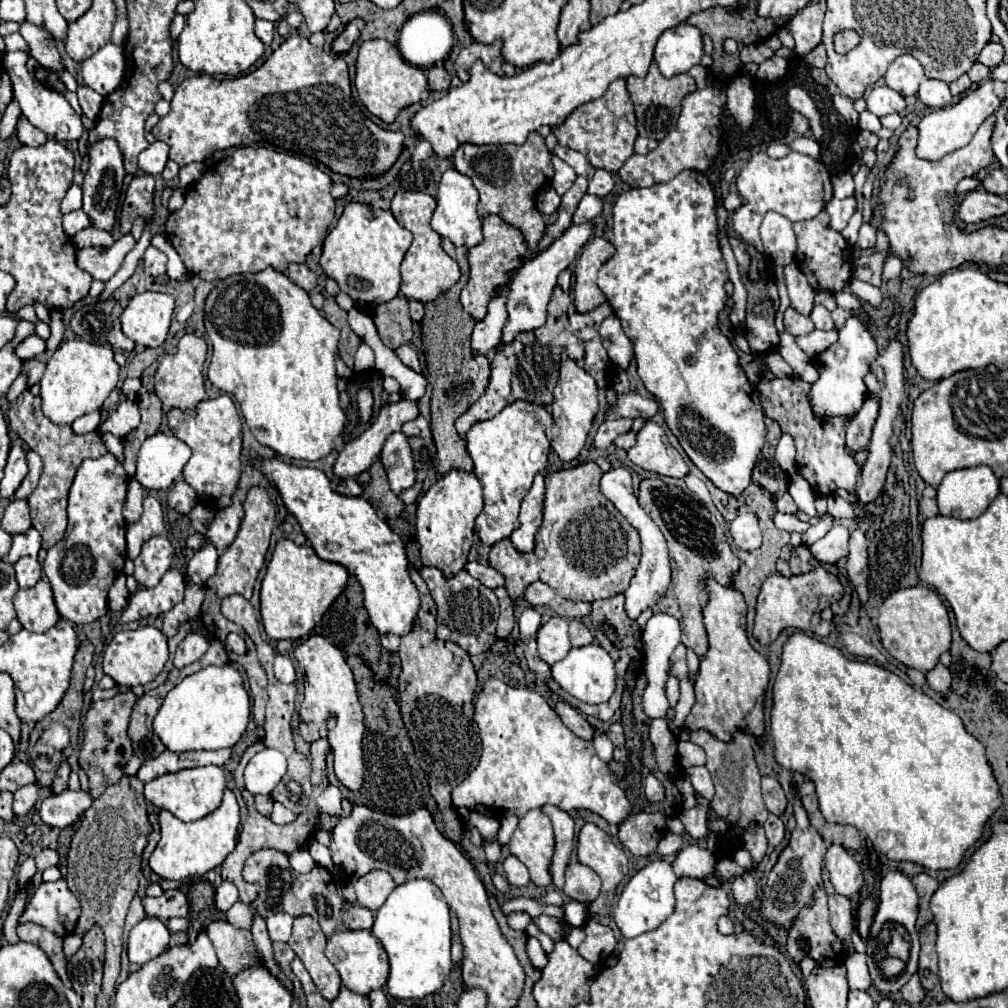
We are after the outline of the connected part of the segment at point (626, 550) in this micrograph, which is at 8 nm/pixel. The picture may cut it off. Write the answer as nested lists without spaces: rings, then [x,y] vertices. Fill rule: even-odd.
[[[596,462],[550,472],[546,476],[544,522],[536,534],[536,548],[530,554],[522,554],[508,538],[492,546],[490,566],[504,576],[504,586],[512,600],[522,598],[526,586],[534,580],[546,582],[568,600],[584,602],[610,598],[628,588],[638,566],[640,538],[626,518],[622,522],[614,504],[600,492],[600,476],[602,470]],[[602,514],[614,522],[604,522]]]

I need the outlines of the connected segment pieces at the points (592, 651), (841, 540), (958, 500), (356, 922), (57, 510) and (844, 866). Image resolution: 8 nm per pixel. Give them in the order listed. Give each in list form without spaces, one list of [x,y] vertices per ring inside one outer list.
[[[592,642],[588,646],[572,648],[566,658],[562,658],[560,662],[556,662],[552,666],[552,676],[568,694],[572,694],[574,698],[578,698],[578,700],[582,700],[586,704],[608,702],[610,696],[614,694],[614,686],[616,686],[614,660],[596,642]]]
[[[834,524],[832,530],[810,546],[816,560],[824,564],[836,564],[842,556],[848,556],[848,528],[844,524]]]
[[[988,466],[952,470],[938,486],[938,510],[942,516],[972,520],[1000,494],[998,478]]]
[[[352,904],[346,912],[344,912],[344,918],[342,918],[344,926],[350,928],[350,930],[370,930],[372,924],[374,924],[374,914],[360,906],[360,904]]]
[[[24,390],[12,404],[8,412],[10,428],[24,440],[30,450],[42,456],[44,462],[44,472],[40,476],[40,482],[36,490],[28,498],[30,514],[32,514],[32,526],[40,532],[42,536],[42,548],[52,548],[64,538],[66,532],[66,504],[68,504],[68,492],[72,488],[72,480],[76,476],[76,470],[86,458],[96,458],[104,456],[106,446],[102,442],[100,432],[88,432],[88,434],[76,434],[70,426],[56,426],[52,424],[44,414],[42,414],[42,400],[34,396],[30,390]]]
[[[832,844],[824,856],[824,866],[830,872],[830,882],[834,890],[846,898],[852,898],[860,892],[864,876],[854,858],[838,844]]]

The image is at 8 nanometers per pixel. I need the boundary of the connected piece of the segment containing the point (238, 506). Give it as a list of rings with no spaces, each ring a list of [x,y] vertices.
[[[234,496],[232,498],[232,504],[228,508],[222,508],[216,512],[216,518],[214,522],[210,524],[208,532],[206,532],[206,538],[218,548],[226,548],[234,542],[236,538],[236,532],[238,532],[238,526],[240,526],[240,520],[242,520],[242,502]]]

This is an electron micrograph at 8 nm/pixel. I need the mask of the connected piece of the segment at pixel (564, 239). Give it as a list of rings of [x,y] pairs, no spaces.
[[[580,224],[580,226],[570,226],[558,240],[554,240],[544,252],[538,252],[532,260],[526,260],[518,272],[514,274],[510,286],[508,286],[508,300],[506,300],[506,310],[508,310],[508,324],[504,326],[502,332],[502,344],[510,344],[520,332],[532,332],[540,328],[546,322],[546,306],[550,302],[552,290],[556,286],[556,278],[562,270],[566,270],[574,260],[580,248],[586,244],[586,240],[592,236],[594,226],[592,224]]]

